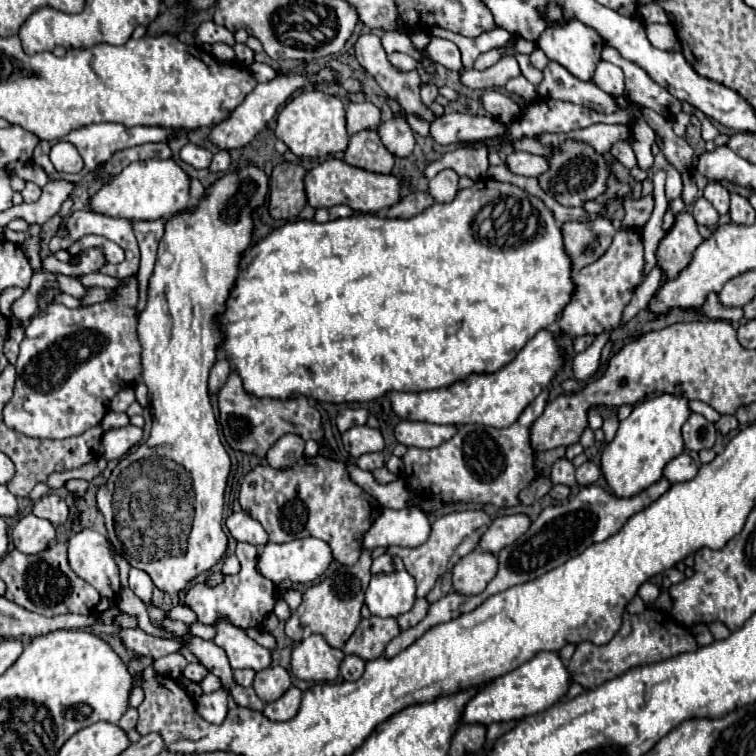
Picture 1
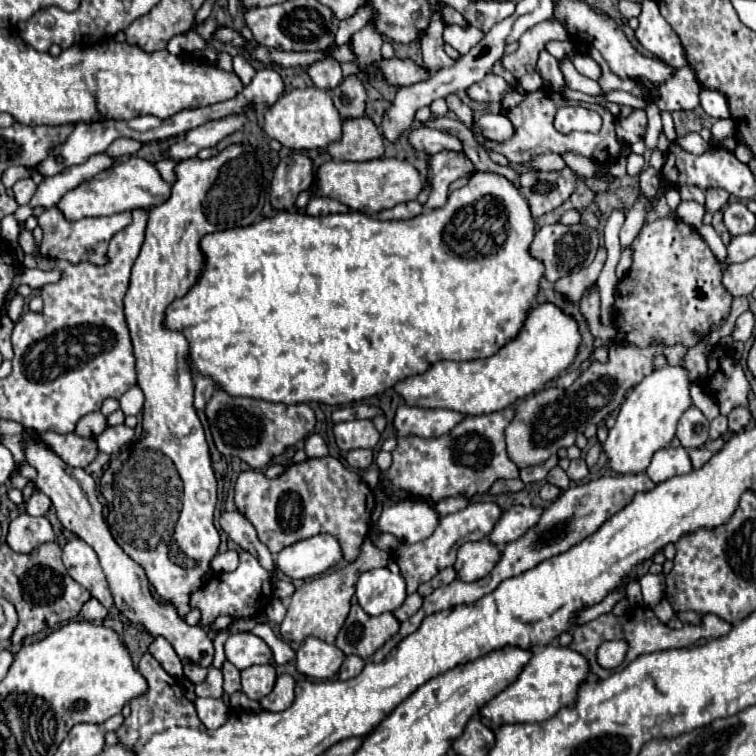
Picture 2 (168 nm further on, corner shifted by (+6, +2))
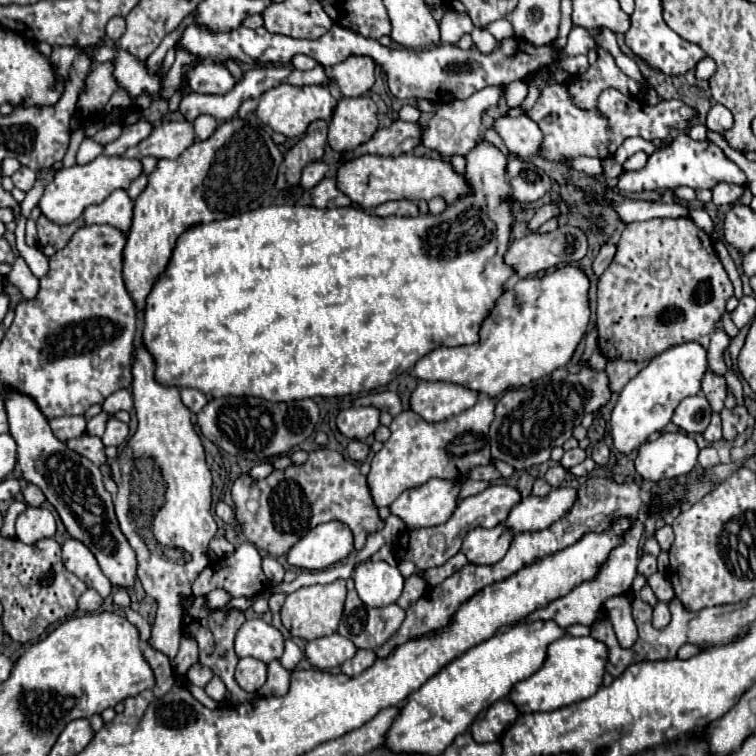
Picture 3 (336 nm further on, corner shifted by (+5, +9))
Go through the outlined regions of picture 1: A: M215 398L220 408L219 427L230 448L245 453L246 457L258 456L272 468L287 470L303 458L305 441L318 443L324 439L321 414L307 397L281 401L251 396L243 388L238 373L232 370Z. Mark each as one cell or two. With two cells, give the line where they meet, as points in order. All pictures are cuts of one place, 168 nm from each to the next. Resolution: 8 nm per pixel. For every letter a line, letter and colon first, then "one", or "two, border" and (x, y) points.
A: two, border (304, 441), (296, 433), (284, 433), (269, 448), (265, 459)

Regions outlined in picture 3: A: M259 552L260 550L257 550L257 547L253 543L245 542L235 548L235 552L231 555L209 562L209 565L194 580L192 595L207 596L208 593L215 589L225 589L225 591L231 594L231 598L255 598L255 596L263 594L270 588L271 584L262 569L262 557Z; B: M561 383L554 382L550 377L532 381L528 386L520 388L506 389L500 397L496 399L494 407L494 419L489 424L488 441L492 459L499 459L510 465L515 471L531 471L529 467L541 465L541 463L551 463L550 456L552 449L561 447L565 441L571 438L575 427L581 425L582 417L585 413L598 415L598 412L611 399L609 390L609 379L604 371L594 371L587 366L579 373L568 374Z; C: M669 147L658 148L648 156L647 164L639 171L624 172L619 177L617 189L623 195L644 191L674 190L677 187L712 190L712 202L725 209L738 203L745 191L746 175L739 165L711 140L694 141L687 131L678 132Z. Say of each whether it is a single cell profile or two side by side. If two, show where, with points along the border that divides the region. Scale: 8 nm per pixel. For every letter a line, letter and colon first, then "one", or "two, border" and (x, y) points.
A: one
B: one
C: two, border (743, 186), (731, 182), (719, 182), (711, 189)

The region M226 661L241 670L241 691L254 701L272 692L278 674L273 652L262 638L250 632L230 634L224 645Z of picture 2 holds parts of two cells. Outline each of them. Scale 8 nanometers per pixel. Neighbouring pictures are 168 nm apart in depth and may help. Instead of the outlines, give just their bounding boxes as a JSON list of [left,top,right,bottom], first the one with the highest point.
[[224,632,273,671],[241,663,278,701]]

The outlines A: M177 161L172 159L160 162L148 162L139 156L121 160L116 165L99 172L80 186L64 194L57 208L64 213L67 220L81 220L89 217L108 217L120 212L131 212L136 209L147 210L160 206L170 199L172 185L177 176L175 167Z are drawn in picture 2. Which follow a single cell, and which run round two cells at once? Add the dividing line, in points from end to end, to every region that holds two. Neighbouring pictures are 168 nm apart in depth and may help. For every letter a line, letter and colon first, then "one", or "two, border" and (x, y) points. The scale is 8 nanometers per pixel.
A: two, border (154, 163), (155, 169), (170, 184)

